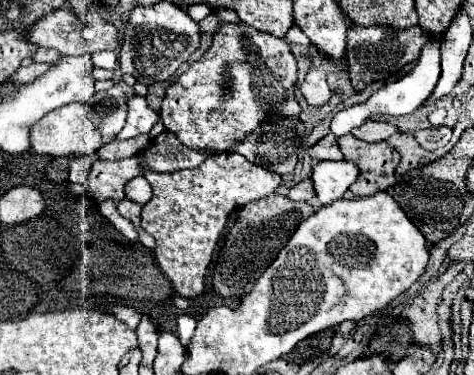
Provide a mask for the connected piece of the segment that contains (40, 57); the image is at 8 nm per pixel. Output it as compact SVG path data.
M37 49L31 59L35 63L57 63L61 59L61 55L57 51L51 51L51 49Z

